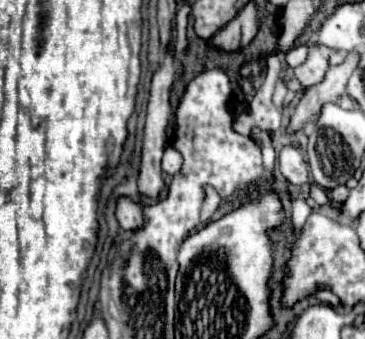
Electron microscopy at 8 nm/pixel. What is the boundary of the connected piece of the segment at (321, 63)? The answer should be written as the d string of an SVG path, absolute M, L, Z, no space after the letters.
M311 40L307 44L309 44L307 60L295 68L295 78L303 84L303 88L309 88L321 82L321 78L325 78L329 70L329 52L319 50Z

